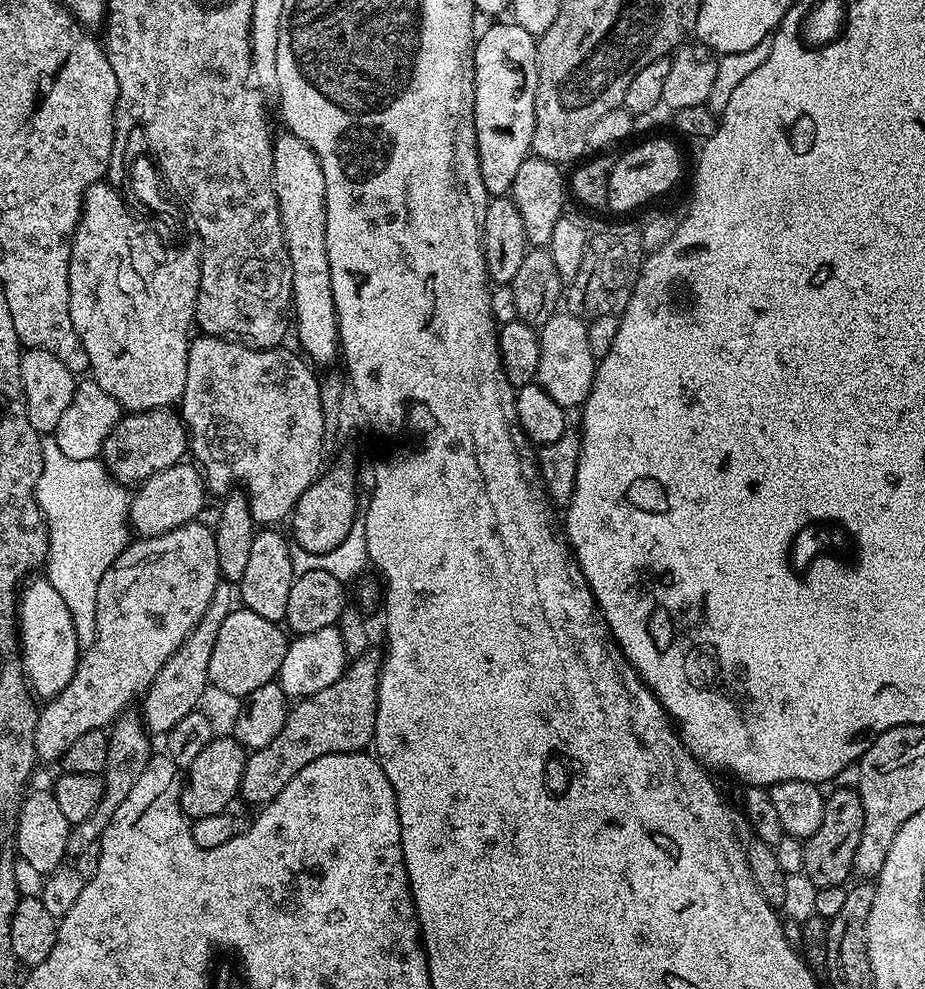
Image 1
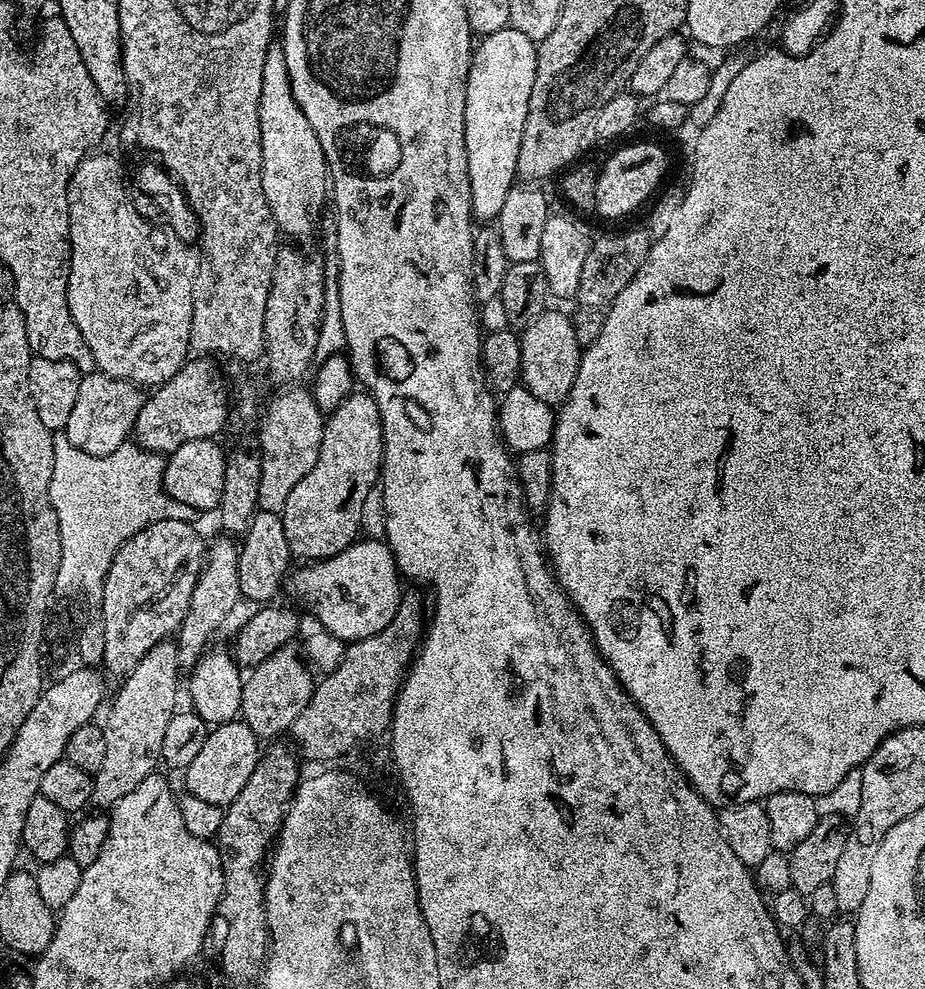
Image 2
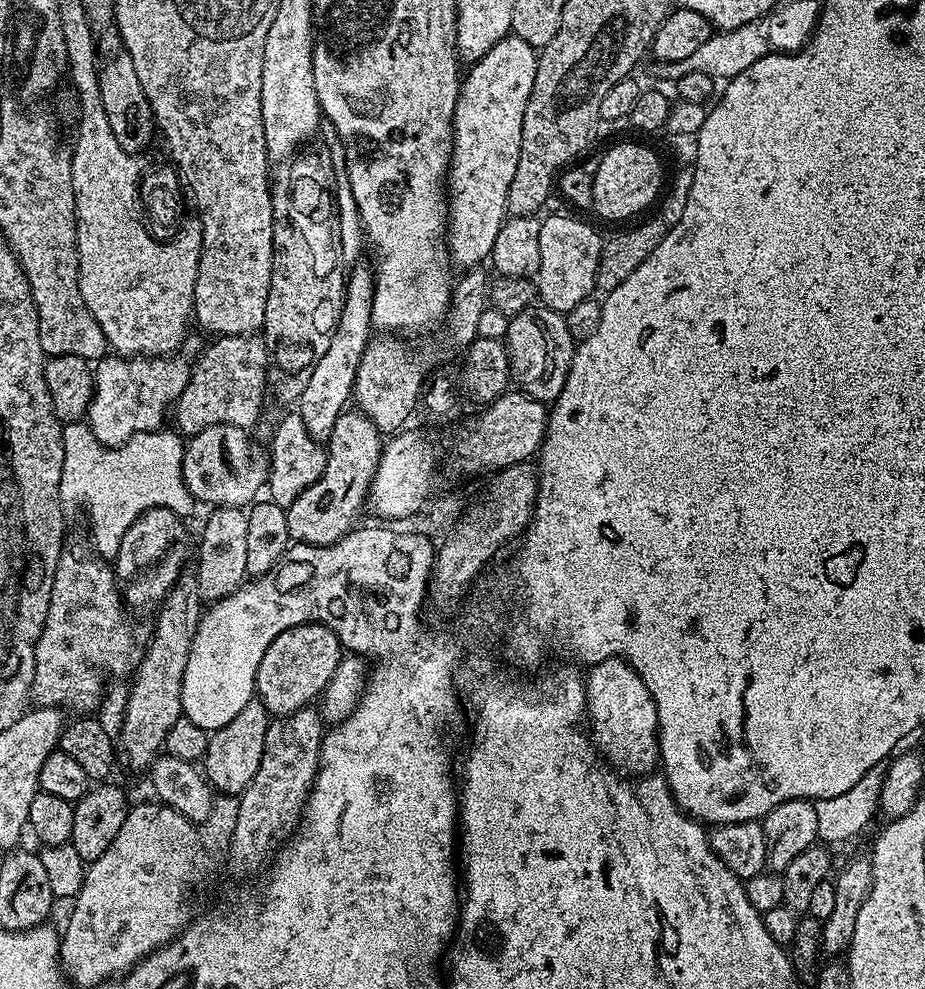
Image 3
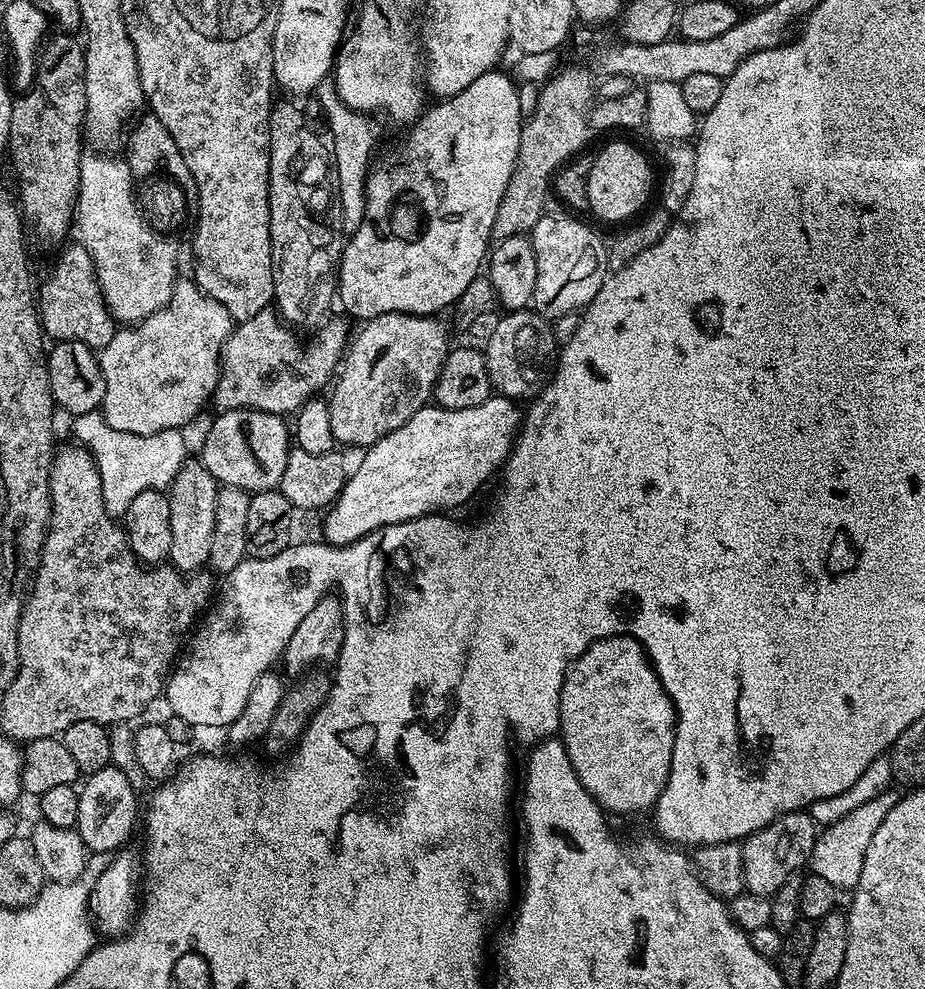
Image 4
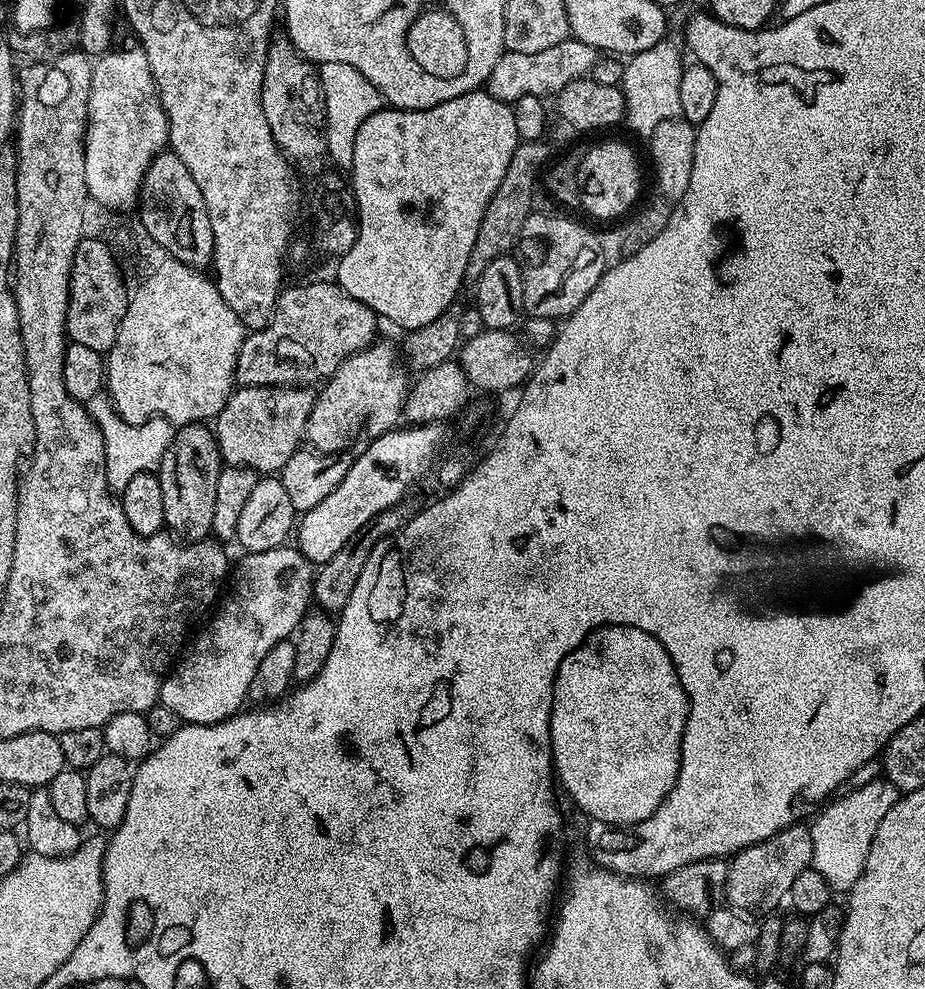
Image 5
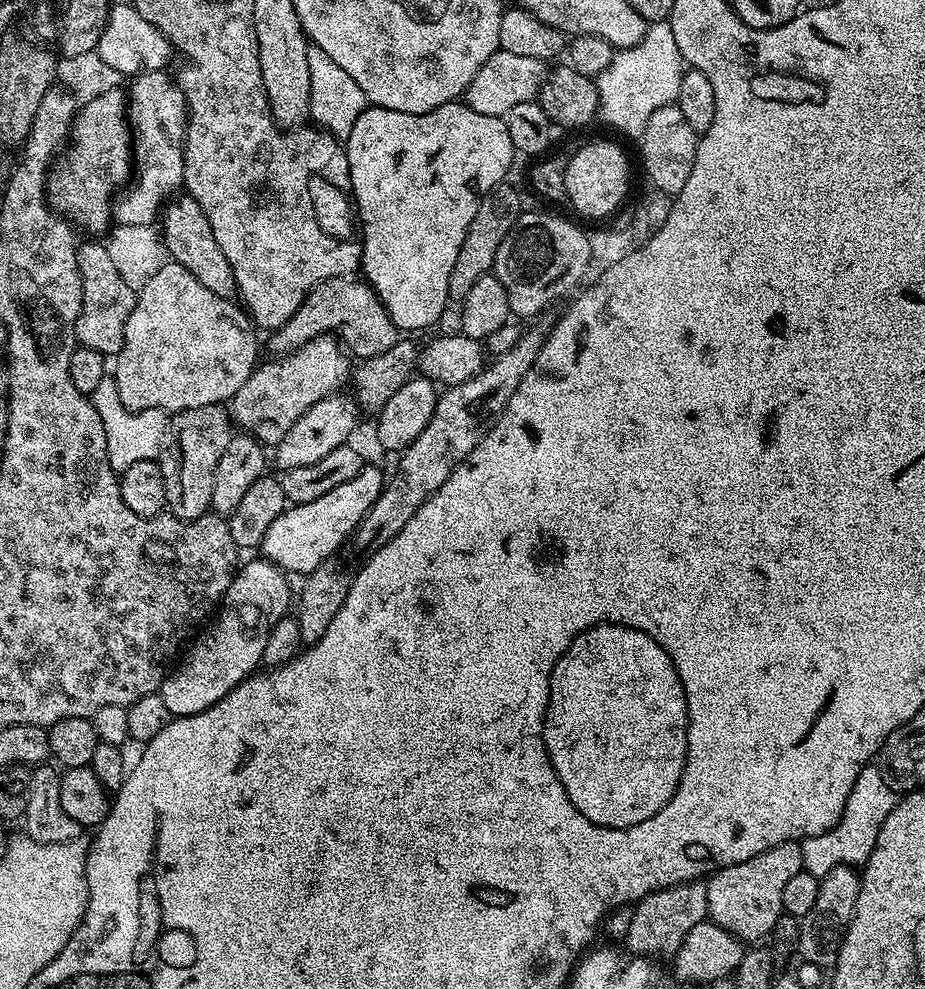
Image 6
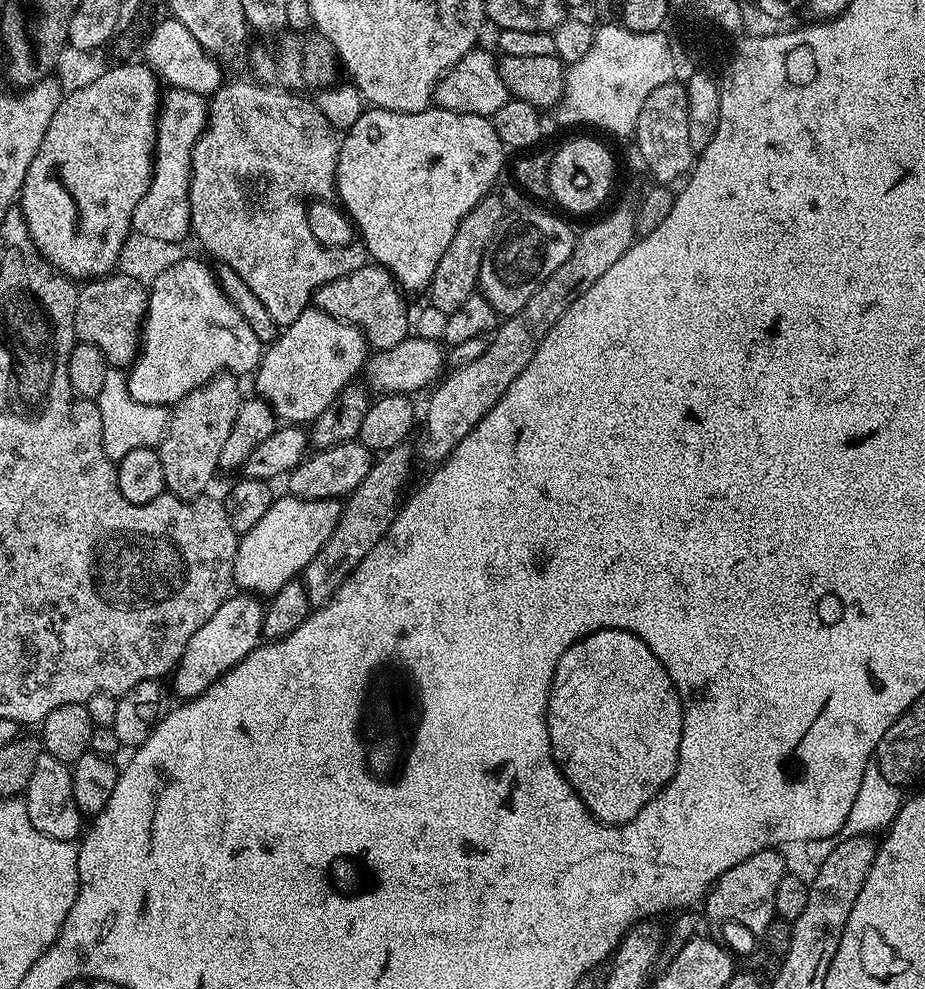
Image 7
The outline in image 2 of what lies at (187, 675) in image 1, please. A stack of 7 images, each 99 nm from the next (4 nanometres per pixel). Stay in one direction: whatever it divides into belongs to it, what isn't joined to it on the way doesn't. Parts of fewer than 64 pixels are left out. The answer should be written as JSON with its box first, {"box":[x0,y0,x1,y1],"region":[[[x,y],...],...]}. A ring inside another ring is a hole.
{"box":[174,534,241,670],"region":[[[220,534],[216,541],[207,545],[204,554],[204,569],[198,574],[198,582],[194,586],[194,594],[190,598],[190,606],[186,610],[186,618],[182,618],[180,630],[174,637],[174,643],[178,650],[178,662],[181,669],[191,670],[196,667],[200,657],[209,651],[212,639],[216,631],[228,620],[228,615],[236,608],[236,603],[241,603],[240,579],[238,578],[238,562],[240,561],[240,544],[231,535]]]}

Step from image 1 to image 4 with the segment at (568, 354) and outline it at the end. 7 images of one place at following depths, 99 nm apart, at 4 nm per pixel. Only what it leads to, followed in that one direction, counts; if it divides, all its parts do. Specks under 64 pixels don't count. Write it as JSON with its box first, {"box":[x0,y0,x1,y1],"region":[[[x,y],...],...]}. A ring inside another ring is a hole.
{"box":[482,310,558,402],"region":[[[535,310],[501,315],[494,335],[482,348],[486,374],[492,383],[493,393],[517,402],[528,402],[540,395],[541,390],[551,380],[558,363],[558,345],[552,327],[553,325]]]}

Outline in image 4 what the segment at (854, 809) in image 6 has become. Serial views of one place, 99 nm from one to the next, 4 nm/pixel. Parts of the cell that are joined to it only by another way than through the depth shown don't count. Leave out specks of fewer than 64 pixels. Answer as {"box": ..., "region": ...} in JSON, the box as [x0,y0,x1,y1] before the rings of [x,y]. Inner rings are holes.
{"box":[809,790,899,890],"region":[[[894,790],[886,791],[862,806],[850,811],[844,818],[831,826],[825,827],[817,837],[815,848],[809,865],[813,875],[824,878],[830,882],[837,890],[855,889],[858,878],[862,874],[862,865],[865,861],[866,849],[870,846],[870,841],[874,838],[874,833],[882,826],[882,821],[894,808],[899,800],[899,793]]]}

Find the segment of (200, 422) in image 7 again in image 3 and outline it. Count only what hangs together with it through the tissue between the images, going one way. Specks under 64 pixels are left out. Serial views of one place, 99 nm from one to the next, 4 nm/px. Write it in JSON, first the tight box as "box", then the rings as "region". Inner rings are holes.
{"box":[118,570,202,769],"region":[[[185,570],[180,573],[176,585],[164,595],[156,616],[156,629],[151,629],[144,657],[131,677],[132,689],[124,704],[124,721],[118,732],[118,756],[132,768],[147,769],[161,753],[170,726],[182,718],[182,678],[186,670],[186,658],[190,658],[190,646],[202,615],[202,601],[196,582],[196,573]]]}

